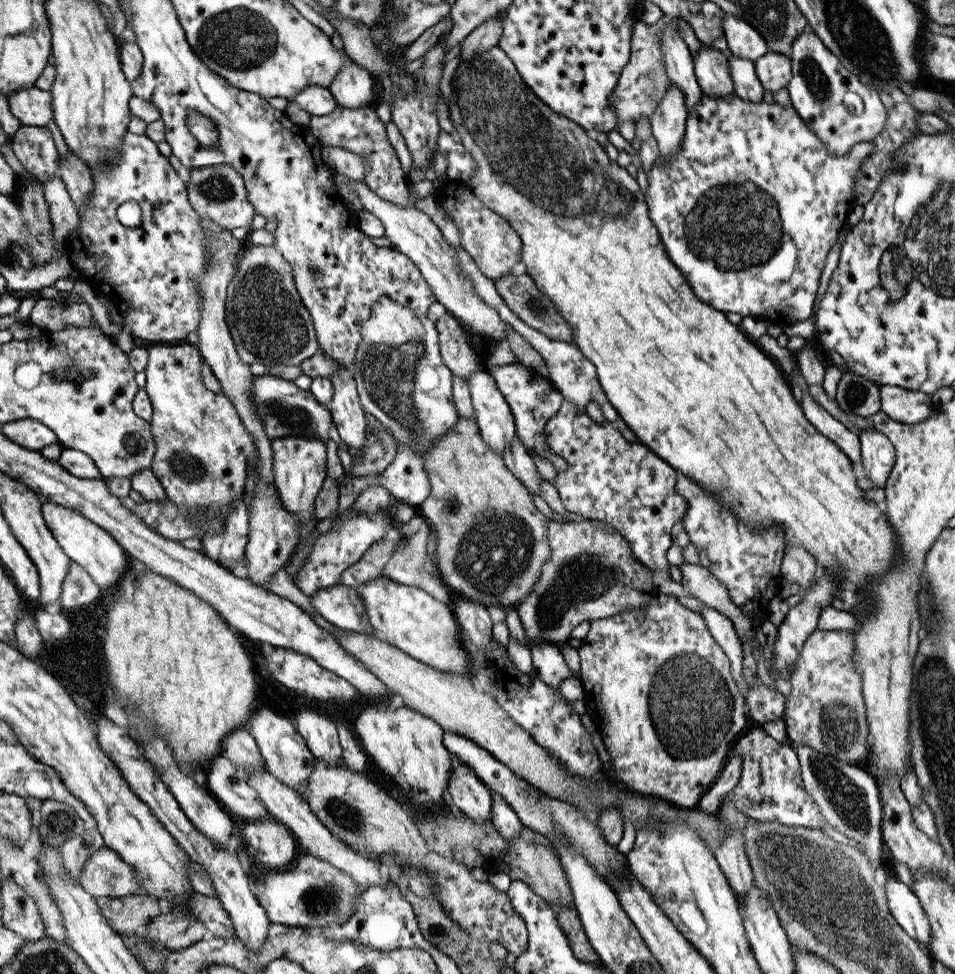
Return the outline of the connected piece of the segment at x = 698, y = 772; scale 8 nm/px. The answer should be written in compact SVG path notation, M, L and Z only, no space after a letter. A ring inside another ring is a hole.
M660 594L658 598L646 603L643 607L634 611L626 609L612 617L592 621L589 633L581 639L581 645L577 648L580 657L579 677L584 687L584 700L588 705L588 712L595 718L601 733L604 746L612 760L611 772L605 774L616 778L617 783L629 792L640 792L643 795L659 800L664 800L673 805L682 805L686 808L696 807L700 797L708 790L708 787L719 778L721 770L725 767L728 754L734 748L734 744L743 736L742 731L750 722L747 710L744 710L746 698L742 696L736 682L734 682L730 665L726 654L720 645L712 638L704 619L697 611L690 610L678 603L674 595Z

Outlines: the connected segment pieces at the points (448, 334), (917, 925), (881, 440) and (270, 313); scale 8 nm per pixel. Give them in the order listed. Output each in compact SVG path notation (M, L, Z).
M450 313L439 318L435 325L439 331L443 362L451 368L453 376L468 382L472 374L482 368L483 357L470 346L463 325Z
M892 877L887 880L885 894L888 907L900 928L930 954L931 926L912 888Z
M876 429L859 432L861 444L860 475L866 476L874 484L873 488L885 489L888 476L895 463L896 451L891 440Z
M258 245L242 250L236 264L234 278L227 286L226 300L227 325L231 329L239 358L248 365L263 364L270 366L299 366L312 358L316 350L320 350L318 332L315 330L314 319L310 311L303 305L294 281L294 268L283 257L283 253L274 246Z

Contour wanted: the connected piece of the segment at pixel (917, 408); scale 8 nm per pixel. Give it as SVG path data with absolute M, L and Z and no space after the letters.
M880 385L880 394L882 412L895 422L918 424L935 411L930 403L930 396L920 391Z

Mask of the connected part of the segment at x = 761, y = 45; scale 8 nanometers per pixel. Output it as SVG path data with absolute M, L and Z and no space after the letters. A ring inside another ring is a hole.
M724 13L721 19L728 42L728 53L755 61L769 51L765 37L750 26L747 20L729 13Z

